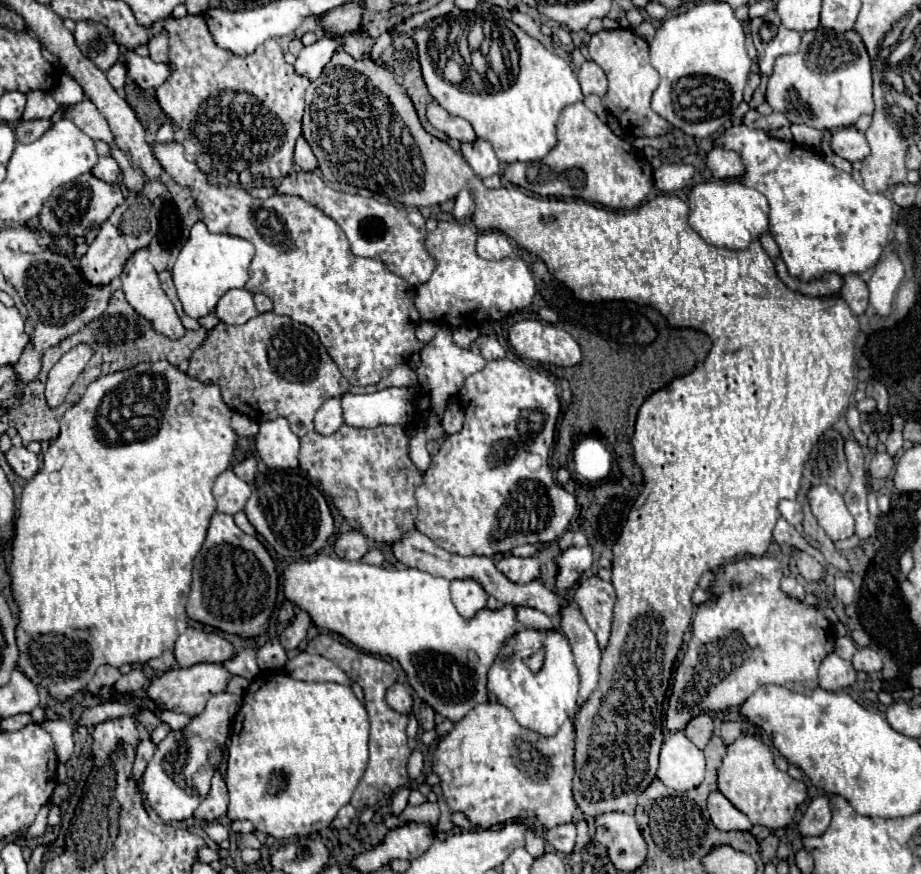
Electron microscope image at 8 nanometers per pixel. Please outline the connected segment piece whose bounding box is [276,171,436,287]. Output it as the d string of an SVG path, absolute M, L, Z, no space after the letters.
M294 171L292 175L286 175L280 183L276 193L280 195L298 195L310 205L318 207L322 213L332 217L340 229L346 233L350 251L354 255L372 257L382 261L394 275L404 277L412 287L418 287L426 283L436 269L436 259L426 251L424 239L426 239L426 221L418 209L408 207L394 207L384 205L370 197L350 195L336 191L328 187L318 175L306 173L306 171Z

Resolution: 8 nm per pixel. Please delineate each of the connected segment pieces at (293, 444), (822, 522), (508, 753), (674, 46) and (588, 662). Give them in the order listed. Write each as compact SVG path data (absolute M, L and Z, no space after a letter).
M284 417L260 423L256 451L270 469L296 469L298 447L298 437L292 433Z
M828 485L810 487L808 499L812 515L832 541L848 539L850 535L854 535L854 517L836 489Z
M488 701L474 707L438 743L432 769L440 777L450 811L460 811L476 827L488 829L504 819L526 815L528 823L542 831L574 817L574 737L572 719L566 719L554 737L540 737L524 729L504 705Z
M702 1L692 5L688 11L668 17L656 31L650 43L650 61L660 73L660 85L652 95L652 109L664 117L672 127L692 137L710 137L724 129L732 121L732 113L742 103L744 85L750 73L750 57L744 45L742 23L736 19L732 7L720 1Z
M568 605L560 611L560 629L564 637L570 641L574 661L580 671L580 695L578 695L580 707L598 685L600 649L596 643L596 635L590 631L582 613L574 605Z

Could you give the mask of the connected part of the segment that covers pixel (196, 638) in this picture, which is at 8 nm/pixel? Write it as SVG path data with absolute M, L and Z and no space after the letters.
M188 627L176 641L174 655L180 667L192 667L196 663L224 663L234 657L234 647L216 633Z

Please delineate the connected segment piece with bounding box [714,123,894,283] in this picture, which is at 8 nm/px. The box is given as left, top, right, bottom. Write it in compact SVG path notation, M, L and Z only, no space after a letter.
M734 123L732 127L724 129L716 139L716 147L736 151L742 159L744 173L742 185L758 189L768 197L770 203L770 233L776 239L782 259L792 277L808 283L820 279L824 273L838 273L838 275L860 275L866 269L874 267L880 259L884 247L888 245L888 237L892 231L892 201L882 193L870 193L860 183L852 179L850 173L836 169L828 163L820 153L812 149L804 149L794 141L782 141L770 137L762 129L750 129L744 123Z

